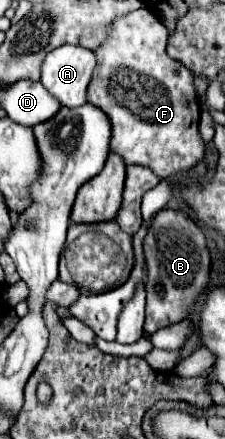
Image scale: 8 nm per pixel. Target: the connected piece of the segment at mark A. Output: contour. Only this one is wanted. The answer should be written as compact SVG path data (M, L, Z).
M62 45L50 51L42 63L40 83L64 107L80 107L86 103L86 87L96 65L90 49Z

